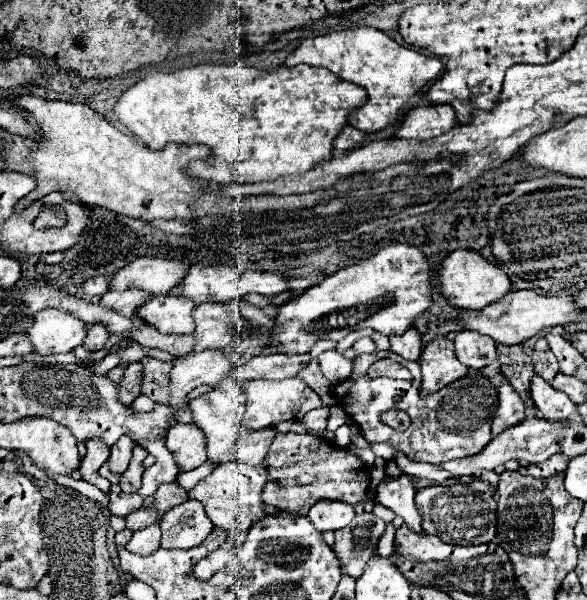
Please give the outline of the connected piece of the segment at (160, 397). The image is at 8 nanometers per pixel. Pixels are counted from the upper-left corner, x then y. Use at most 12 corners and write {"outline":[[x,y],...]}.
{"outline":[[143,358],[141,394],[167,404],[171,362]]}

